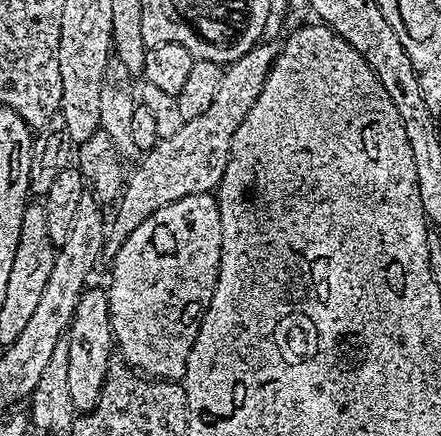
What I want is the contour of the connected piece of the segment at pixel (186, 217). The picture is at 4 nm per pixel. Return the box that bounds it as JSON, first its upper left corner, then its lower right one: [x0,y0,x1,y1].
[107,192,223,380]

